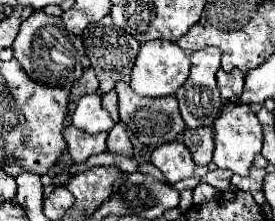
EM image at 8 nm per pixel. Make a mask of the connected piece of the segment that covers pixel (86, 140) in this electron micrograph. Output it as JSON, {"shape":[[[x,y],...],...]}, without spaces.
{"shape":[[[67,125],[63,135],[65,135],[65,141],[69,145],[69,155],[73,157],[75,163],[83,163],[87,157],[107,151],[107,143],[105,143],[107,133],[89,135],[89,133],[79,131],[73,125]]]}

